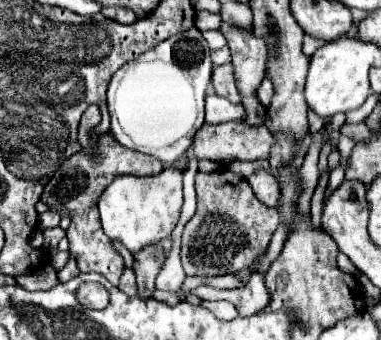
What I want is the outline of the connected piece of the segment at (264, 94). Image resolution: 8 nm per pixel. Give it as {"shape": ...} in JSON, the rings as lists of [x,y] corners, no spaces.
{"shape":[[[266,76],[258,88],[258,100],[260,104],[266,108],[266,104],[270,104],[270,96],[274,96],[274,86],[270,84],[270,76]]]}

